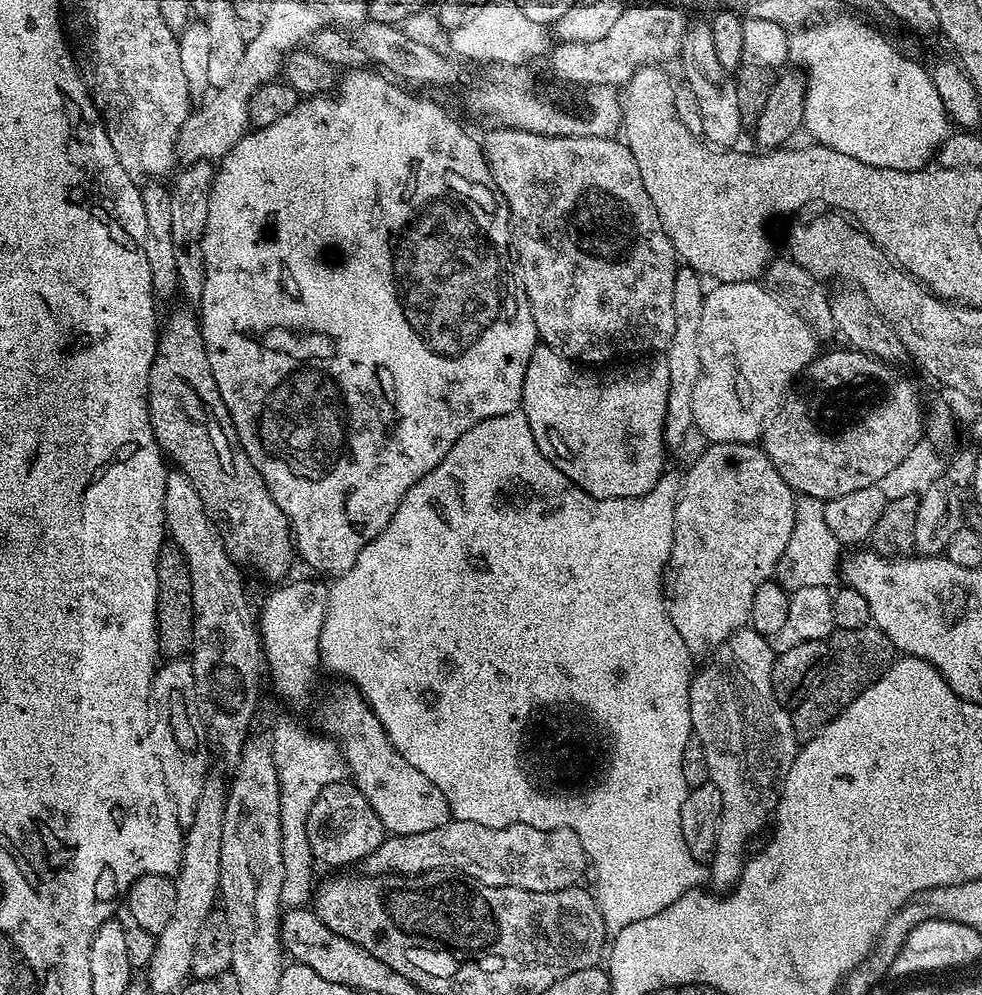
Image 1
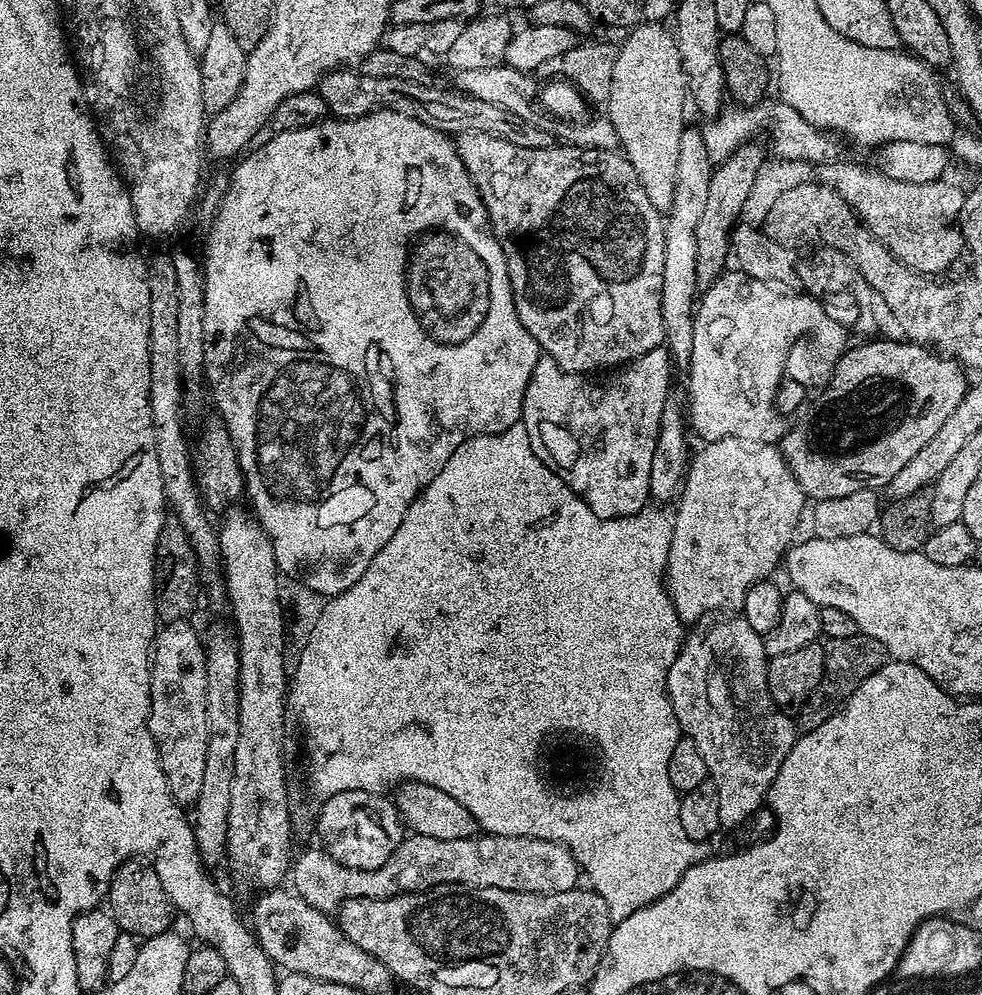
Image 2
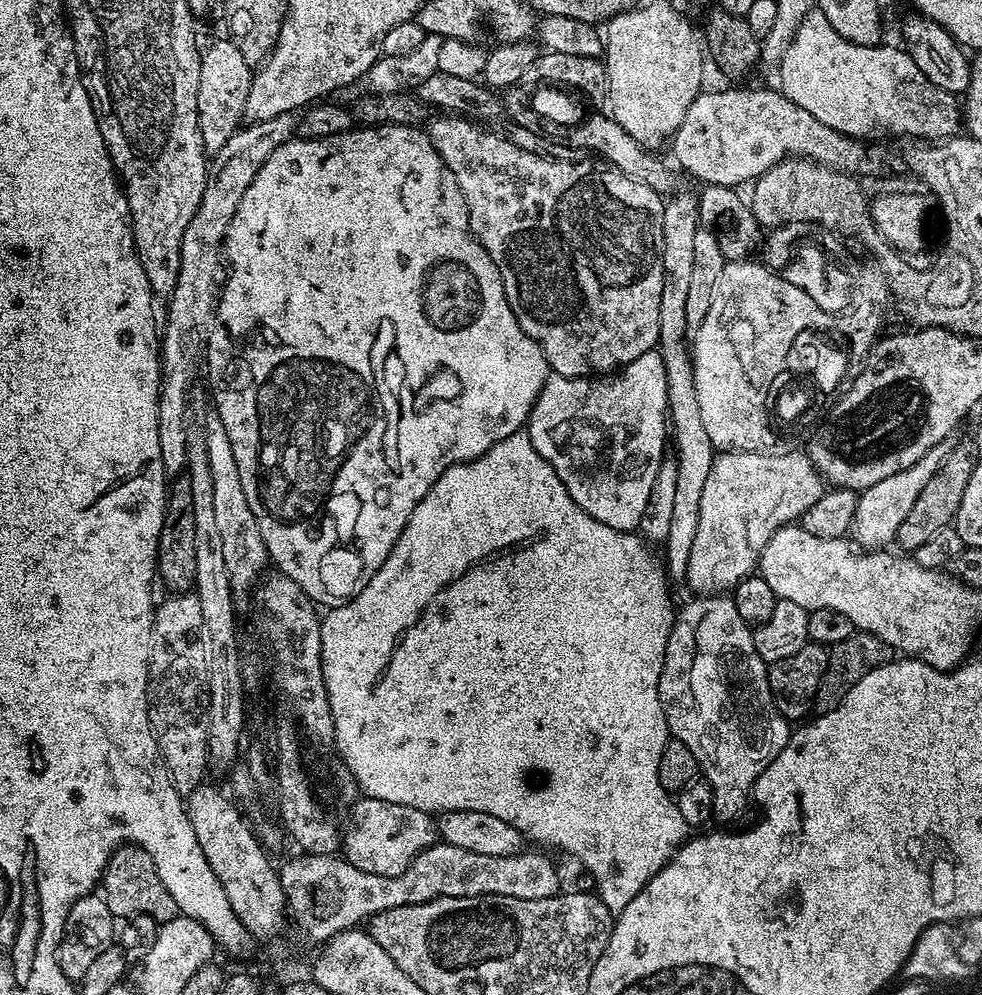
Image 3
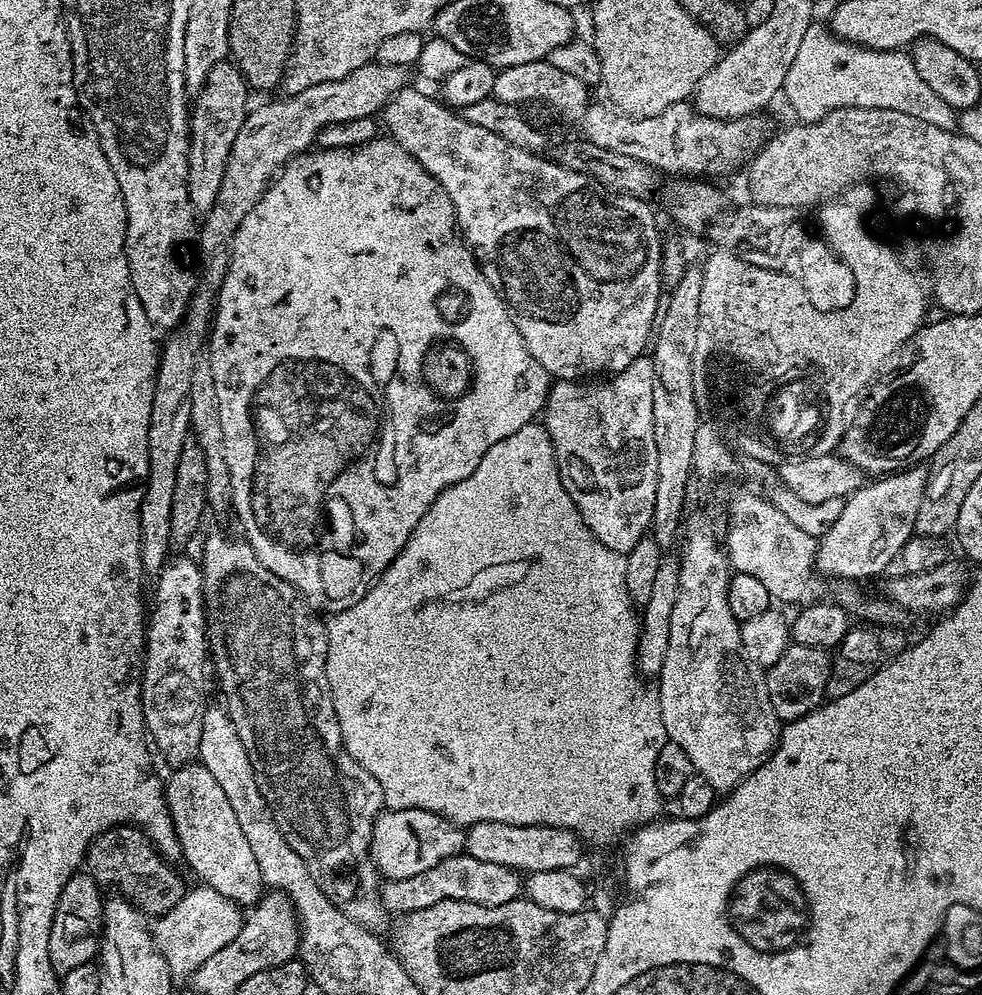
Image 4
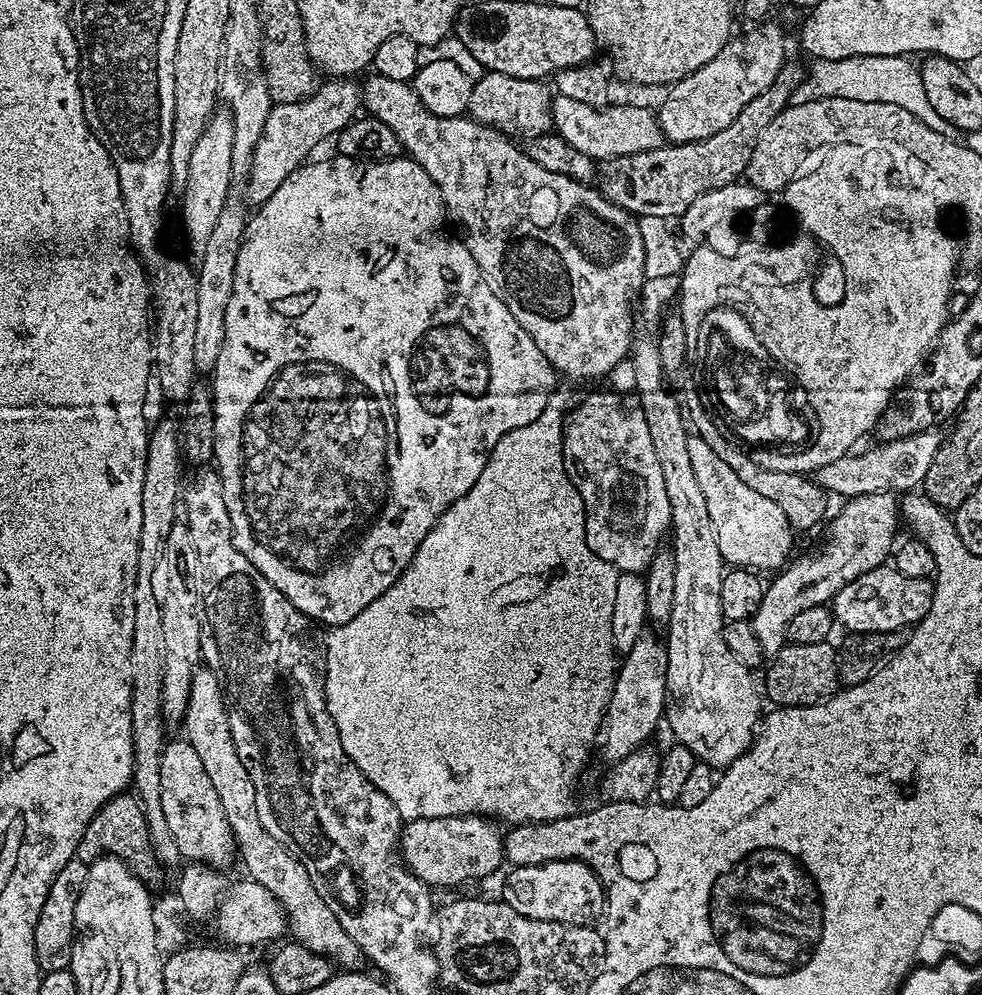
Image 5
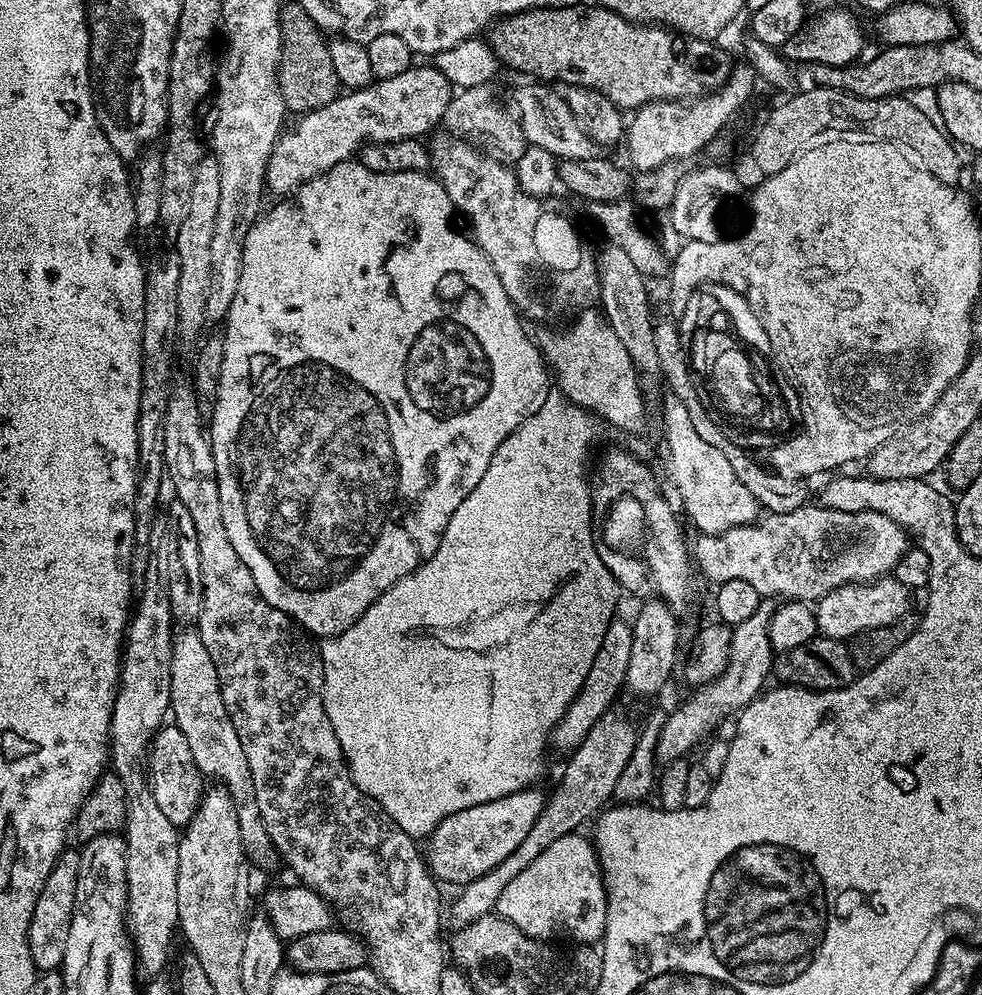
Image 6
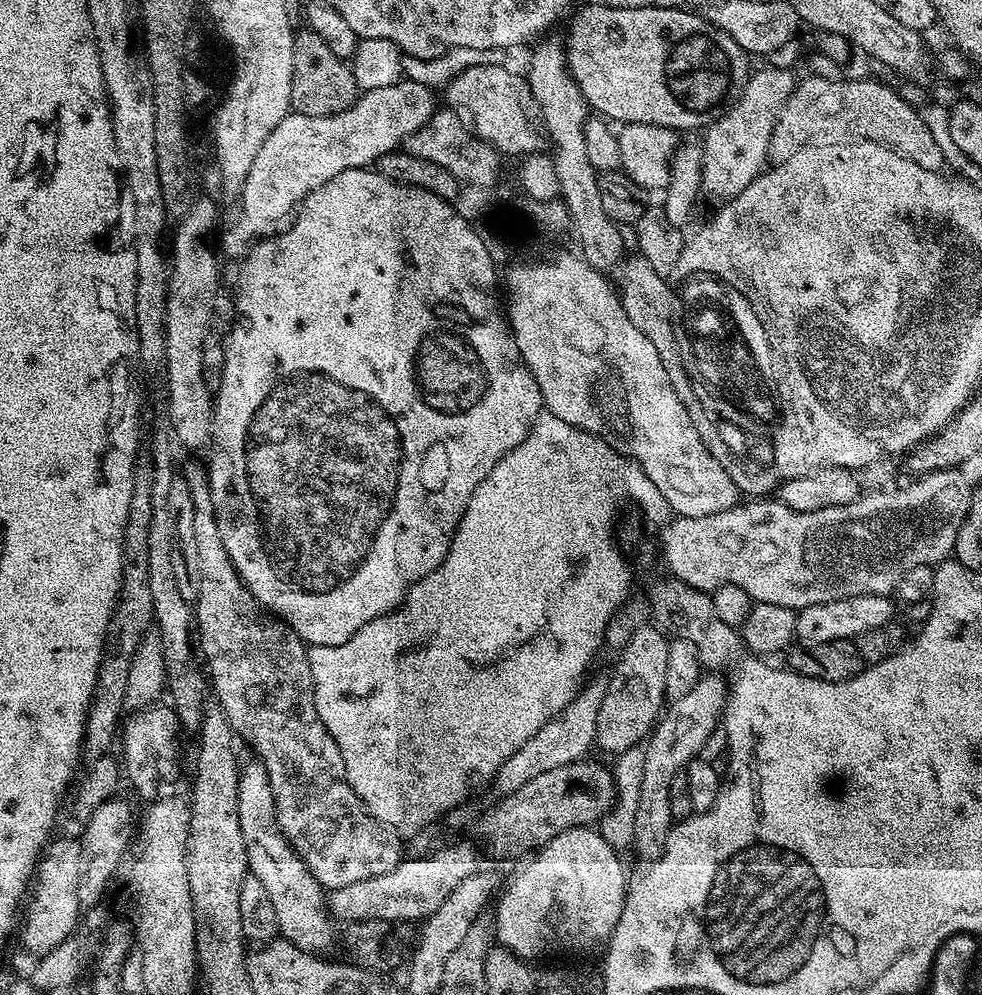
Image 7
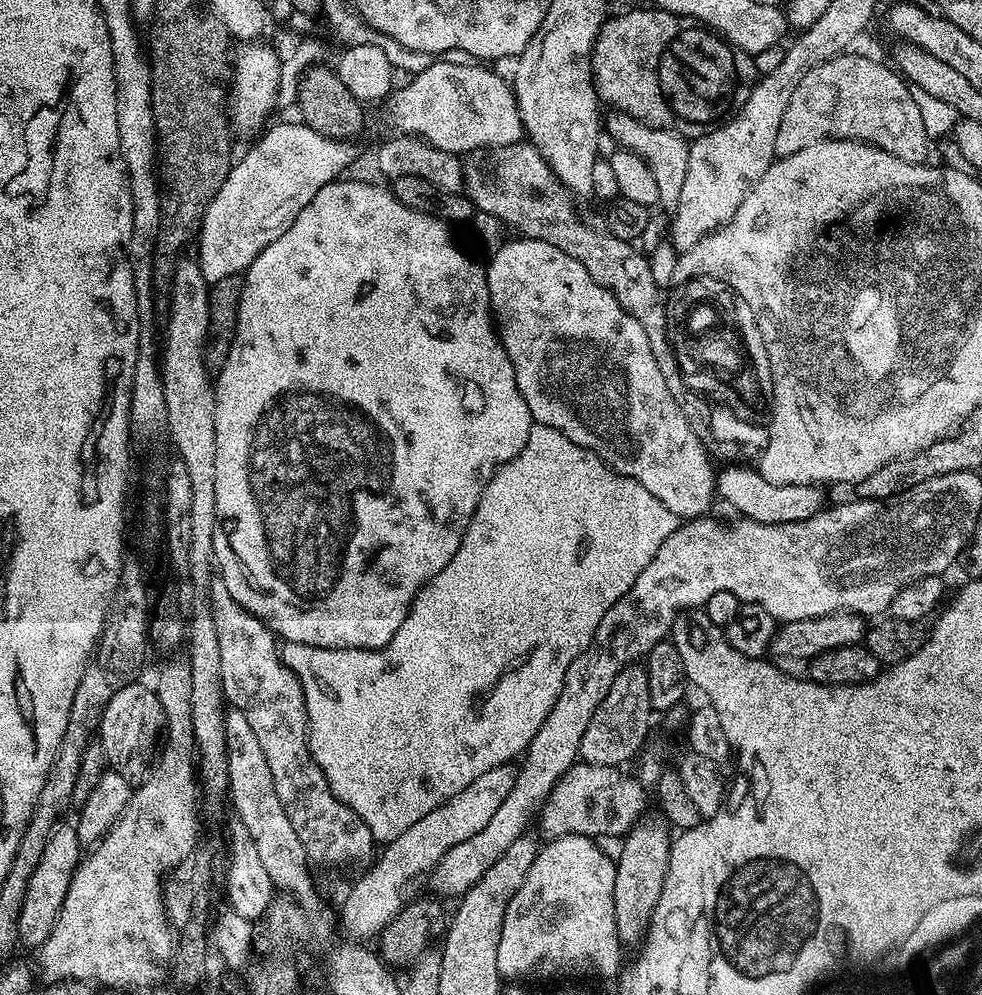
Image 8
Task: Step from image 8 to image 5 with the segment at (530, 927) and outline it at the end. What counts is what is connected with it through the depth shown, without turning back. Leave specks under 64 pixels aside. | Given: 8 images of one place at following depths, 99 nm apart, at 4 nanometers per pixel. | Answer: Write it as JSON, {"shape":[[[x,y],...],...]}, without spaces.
{"shape":[[[570,859],[558,862],[546,862],[538,866],[513,867],[508,876],[508,896],[512,908],[531,920],[542,922],[562,922],[563,924],[588,924],[596,915],[601,915],[606,904],[606,893],[600,883],[600,877],[583,860]]]}

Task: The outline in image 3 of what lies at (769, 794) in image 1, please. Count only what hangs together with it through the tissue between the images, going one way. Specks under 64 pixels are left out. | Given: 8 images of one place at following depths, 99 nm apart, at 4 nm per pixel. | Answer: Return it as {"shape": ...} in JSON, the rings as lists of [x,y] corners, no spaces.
{"shape":[[[717,594],[691,597],[684,609],[675,613],[672,633],[666,646],[666,658],[660,679],[660,701],[666,714],[671,739],[680,740],[682,746],[694,754],[696,767],[712,788],[714,806],[712,815],[718,821],[732,820],[752,796],[752,787],[758,778],[782,754],[790,735],[790,721],[778,710],[770,694],[769,665],[755,649],[753,629],[738,614],[731,595]]]}

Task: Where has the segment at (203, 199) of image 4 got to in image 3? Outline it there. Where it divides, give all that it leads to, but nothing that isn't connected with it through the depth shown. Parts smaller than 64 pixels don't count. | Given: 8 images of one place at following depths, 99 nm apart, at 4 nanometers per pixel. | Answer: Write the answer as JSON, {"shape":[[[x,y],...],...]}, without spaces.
{"shape":[[[223,38],[217,44],[212,44],[203,49],[200,57],[200,73],[198,74],[198,130],[202,134],[205,153],[215,154],[225,146],[227,140],[236,133],[244,120],[246,98],[250,98],[250,86],[254,75],[253,65],[242,58],[238,46],[234,46],[231,39]]]}

